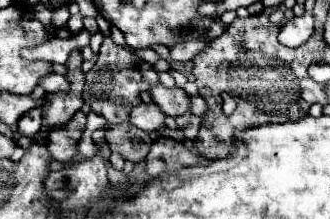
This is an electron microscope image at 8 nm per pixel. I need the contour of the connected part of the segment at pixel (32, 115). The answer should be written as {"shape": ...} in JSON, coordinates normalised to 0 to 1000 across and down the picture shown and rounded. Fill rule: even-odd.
{"shape":[[[97,493],[85,502],[48,566],[48,594],[61,621],[85,621],[85,630],[103,630],[115,612],[127,575],[127,502],[121,493]]]}

